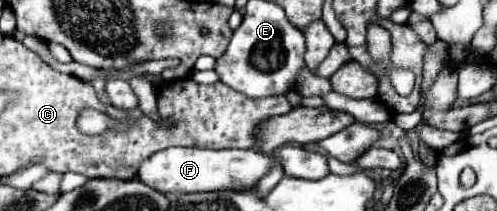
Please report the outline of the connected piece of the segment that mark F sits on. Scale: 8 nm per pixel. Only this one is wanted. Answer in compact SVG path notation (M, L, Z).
M168 147L148 157L138 171L138 179L160 193L198 193L218 189L248 189L264 177L272 167L272 155L258 153L254 149L192 149L192 147Z

